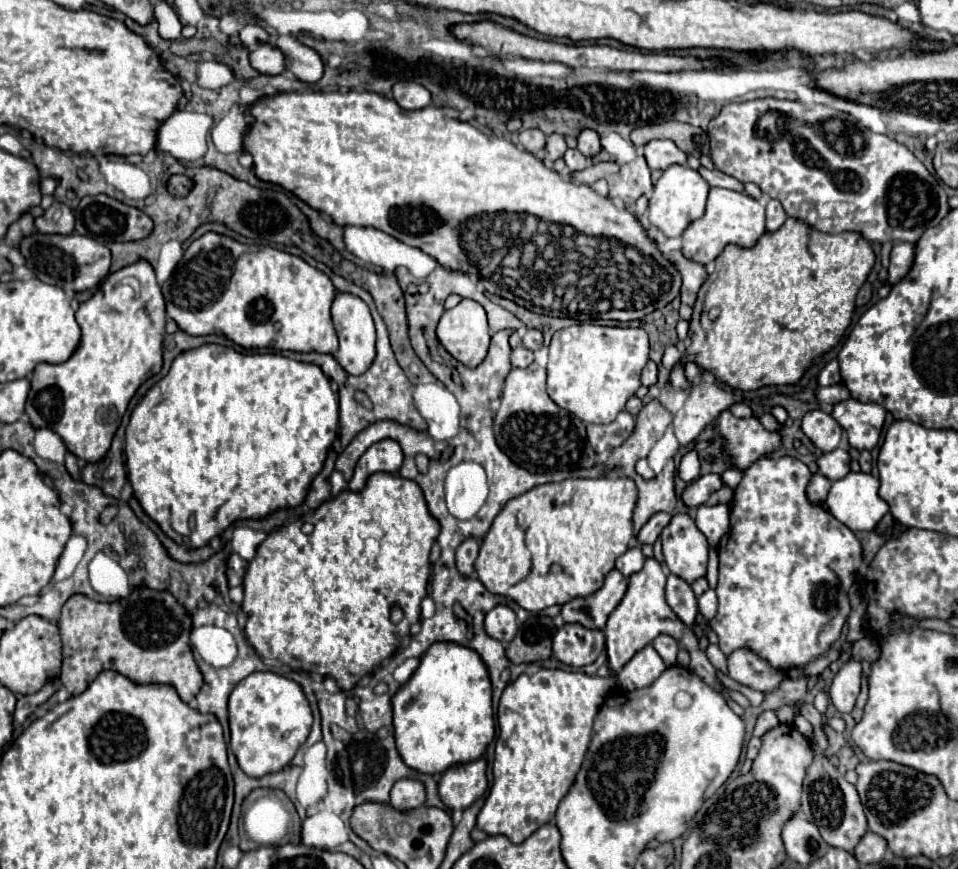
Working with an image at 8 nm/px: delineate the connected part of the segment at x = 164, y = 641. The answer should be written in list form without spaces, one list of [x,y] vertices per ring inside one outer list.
[[[140,586],[134,588],[126,598],[114,602],[96,602],[84,594],[74,594],[64,604],[58,626],[62,634],[60,680],[70,696],[82,694],[102,670],[116,670],[140,684],[172,684],[184,702],[190,702],[204,684],[202,672],[190,648],[192,616],[184,612],[184,606],[170,592],[156,592],[152,588]]]

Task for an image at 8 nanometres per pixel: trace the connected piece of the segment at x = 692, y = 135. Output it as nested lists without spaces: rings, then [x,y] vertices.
[[[664,122],[664,124],[646,124],[644,128],[634,128],[630,134],[630,140],[636,146],[644,146],[650,140],[656,138],[668,138],[672,140],[680,150],[694,154],[696,158],[700,158],[702,154],[708,154],[710,144],[708,144],[708,134],[700,128],[694,128],[690,124],[684,122]]]

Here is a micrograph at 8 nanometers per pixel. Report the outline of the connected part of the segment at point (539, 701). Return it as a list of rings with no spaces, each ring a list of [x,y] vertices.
[[[540,668],[534,674],[520,674],[514,682],[504,688],[498,706],[498,726],[500,736],[496,742],[494,756],[494,784],[490,794],[476,818],[476,826],[486,834],[504,834],[510,842],[524,842],[534,830],[554,818],[554,812],[560,800],[570,790],[576,772],[586,756],[594,716],[602,706],[606,694],[616,684],[616,678],[600,678],[588,676],[582,672],[566,672],[566,670],[548,670]]]

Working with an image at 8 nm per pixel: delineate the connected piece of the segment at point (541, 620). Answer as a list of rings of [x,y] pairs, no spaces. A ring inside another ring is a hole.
[[[536,614],[534,618],[528,618],[526,622],[522,622],[516,638],[506,648],[508,660],[512,660],[514,664],[522,664],[550,658],[554,630],[556,628],[550,616]]]

